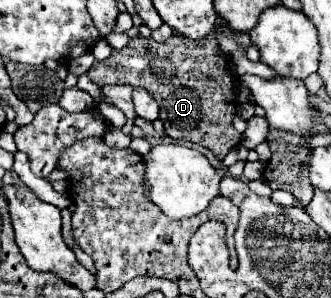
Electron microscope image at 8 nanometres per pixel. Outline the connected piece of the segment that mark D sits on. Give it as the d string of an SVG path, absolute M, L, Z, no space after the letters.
M135 36L125 48L113 50L107 60L95 60L87 74L97 86L129 84L133 88L145 88L159 104L159 120L163 122L165 134L173 140L187 140L197 146L209 148L219 160L223 160L231 148L241 144L241 134L237 134L237 130L233 128L233 114L237 106L235 76L231 76L231 70L219 54L217 40L213 36L207 36L199 42L185 36L171 36L167 42L161 44L153 38L145 40L141 36Z

